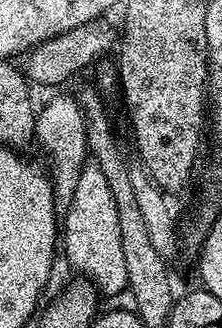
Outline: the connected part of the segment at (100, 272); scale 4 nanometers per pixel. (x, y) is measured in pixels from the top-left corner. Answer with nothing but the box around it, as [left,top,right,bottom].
[62,161,128,297]

